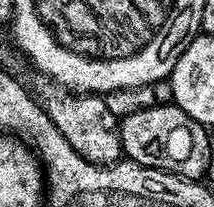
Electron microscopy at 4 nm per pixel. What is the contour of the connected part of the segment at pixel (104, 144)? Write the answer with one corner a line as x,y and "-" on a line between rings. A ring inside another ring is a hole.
35,75
32,92
46,109
48,118
68,138
68,144
72,146
88,162
93,164
105,164
107,166
123,159
122,139
118,133
120,127
119,117
108,110
108,102
102,94
75,94
68,88
56,83
49,76

